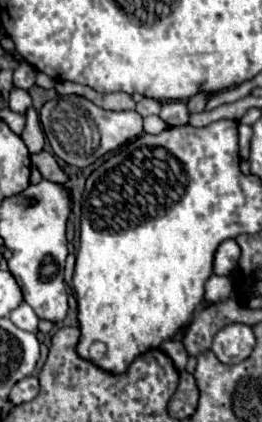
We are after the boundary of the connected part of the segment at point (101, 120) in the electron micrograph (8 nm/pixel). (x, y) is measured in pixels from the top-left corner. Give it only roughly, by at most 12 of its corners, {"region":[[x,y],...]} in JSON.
{"region":[[83,97],[41,109],[53,153],[89,167],[143,133],[137,111]]}

